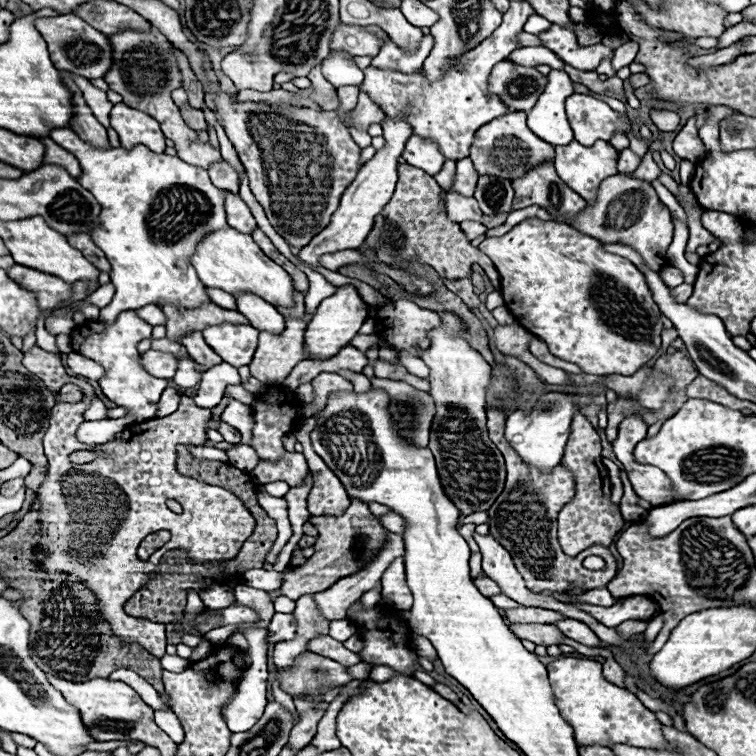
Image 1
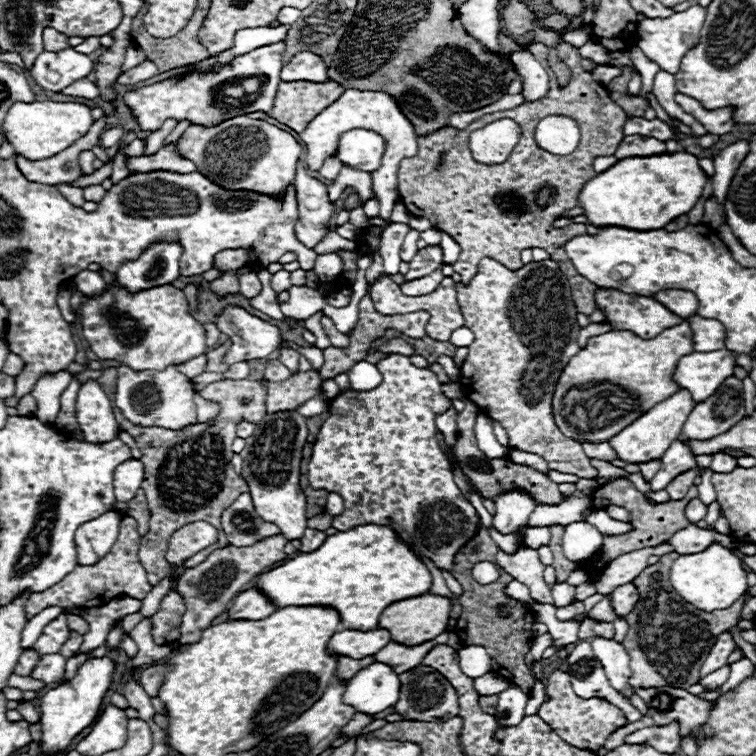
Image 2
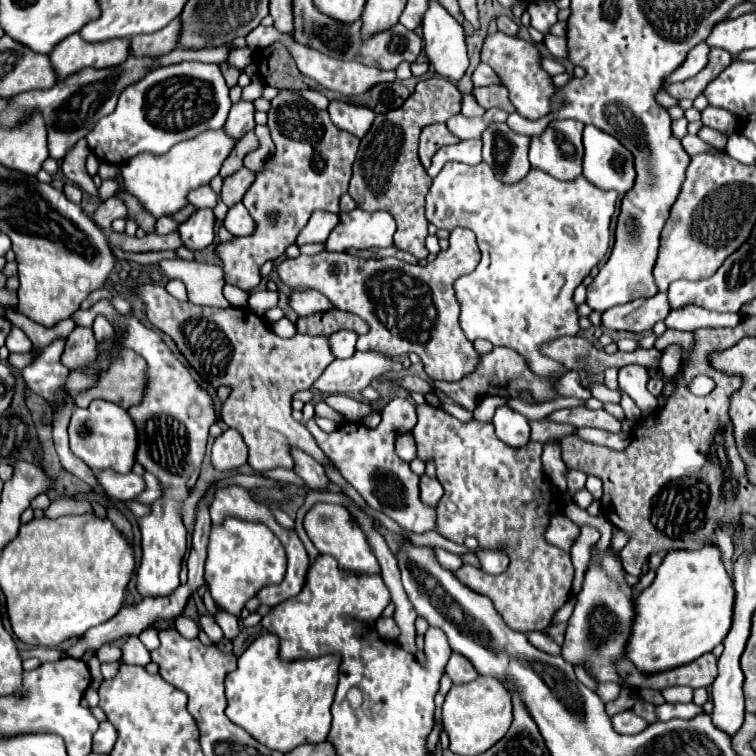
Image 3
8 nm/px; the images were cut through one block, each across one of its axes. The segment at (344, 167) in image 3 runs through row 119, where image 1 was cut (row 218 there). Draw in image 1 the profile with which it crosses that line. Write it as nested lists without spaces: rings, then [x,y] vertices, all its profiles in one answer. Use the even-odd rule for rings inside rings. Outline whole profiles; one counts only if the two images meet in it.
[[[222,88],[214,90],[214,106],[222,118],[226,136],[234,144],[240,162],[246,168],[250,190],[256,200],[264,206],[268,220],[274,230],[288,240],[288,244],[302,248],[320,232],[320,228],[328,226],[332,212],[336,212],[340,196],[346,186],[356,178],[360,170],[360,146],[350,138],[344,124],[336,118],[336,112],[316,112],[310,108],[274,108],[260,102],[238,102],[236,96],[222,92]]]

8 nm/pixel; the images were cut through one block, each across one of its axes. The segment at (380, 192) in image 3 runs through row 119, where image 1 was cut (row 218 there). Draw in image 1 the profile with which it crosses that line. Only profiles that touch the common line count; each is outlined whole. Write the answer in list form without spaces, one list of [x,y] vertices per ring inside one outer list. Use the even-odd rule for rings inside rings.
[[[400,164],[394,196],[376,216],[374,228],[364,244],[372,246],[372,250],[376,250],[380,260],[386,264],[396,264],[396,260],[388,258],[420,260],[430,264],[438,274],[444,274],[448,280],[464,278],[470,272],[470,266],[478,262],[484,268],[484,272],[490,276],[495,290],[500,292],[500,276],[492,260],[480,248],[472,246],[468,236],[462,232],[460,224],[448,218],[440,198],[442,198],[442,188],[436,184],[432,176],[420,172],[418,168],[412,168],[410,164]]]

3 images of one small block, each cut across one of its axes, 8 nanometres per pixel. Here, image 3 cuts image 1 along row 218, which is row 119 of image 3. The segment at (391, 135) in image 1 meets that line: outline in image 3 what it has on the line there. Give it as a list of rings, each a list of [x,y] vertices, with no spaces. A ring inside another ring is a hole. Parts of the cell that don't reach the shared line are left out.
[[[332,100],[328,104],[328,114],[332,118],[332,122],[336,124],[336,128],[346,130],[358,138],[362,138],[368,128],[372,126],[376,114],[366,108],[366,106],[354,106],[354,104],[346,104],[340,100]]]

